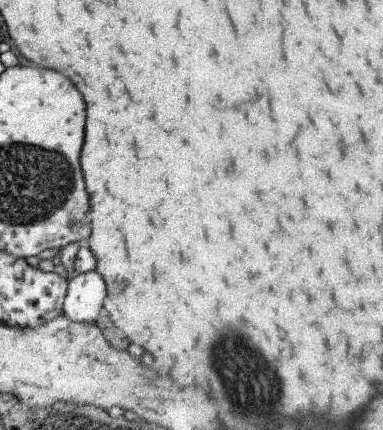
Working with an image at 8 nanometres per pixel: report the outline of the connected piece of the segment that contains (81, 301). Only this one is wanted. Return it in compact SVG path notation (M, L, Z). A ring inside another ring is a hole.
M94 271L75 274L67 280L67 289L61 314L70 322L96 324L96 316L103 307L105 286L102 278Z

